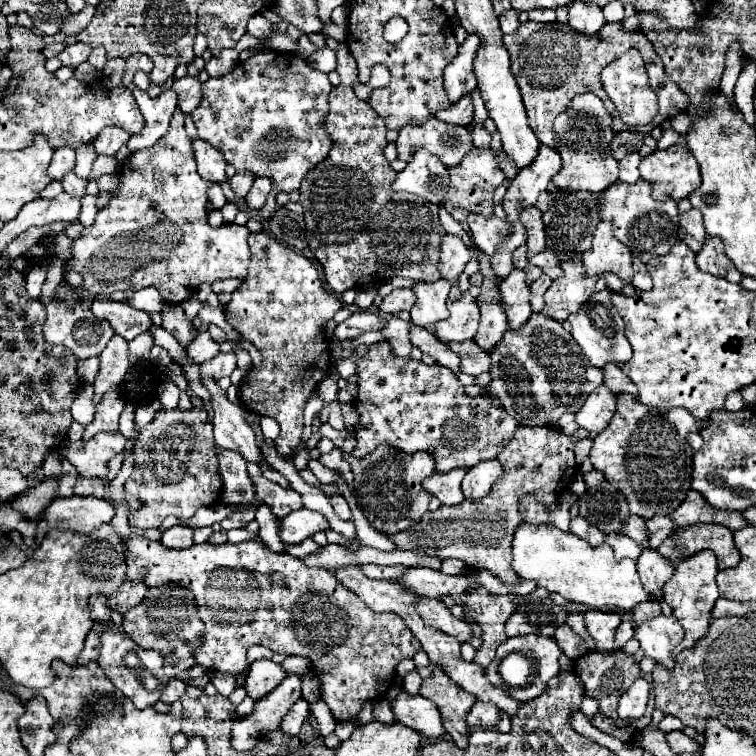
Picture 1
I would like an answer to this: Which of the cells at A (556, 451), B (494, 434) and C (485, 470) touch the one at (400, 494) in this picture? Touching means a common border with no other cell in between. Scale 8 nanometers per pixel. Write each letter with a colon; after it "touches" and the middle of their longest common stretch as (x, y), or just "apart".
A: touches (409, 526)
B: touches (398, 449)
C: apart

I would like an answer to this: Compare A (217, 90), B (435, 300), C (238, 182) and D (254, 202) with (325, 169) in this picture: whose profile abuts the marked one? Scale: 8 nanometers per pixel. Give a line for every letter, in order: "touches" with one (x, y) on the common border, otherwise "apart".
A: touches (326, 134)
B: touches (428, 281)
C: apart
D: apart

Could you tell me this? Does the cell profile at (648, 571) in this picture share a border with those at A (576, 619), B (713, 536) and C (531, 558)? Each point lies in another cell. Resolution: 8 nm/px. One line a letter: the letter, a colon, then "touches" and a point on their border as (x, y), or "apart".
A: apart
B: touches (664, 557)
C: touches (641, 581)

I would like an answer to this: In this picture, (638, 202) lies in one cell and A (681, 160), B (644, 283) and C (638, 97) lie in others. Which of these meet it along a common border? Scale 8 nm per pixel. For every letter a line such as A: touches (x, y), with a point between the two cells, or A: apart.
A: touches (651, 192)
B: touches (641, 260)
C: apart

